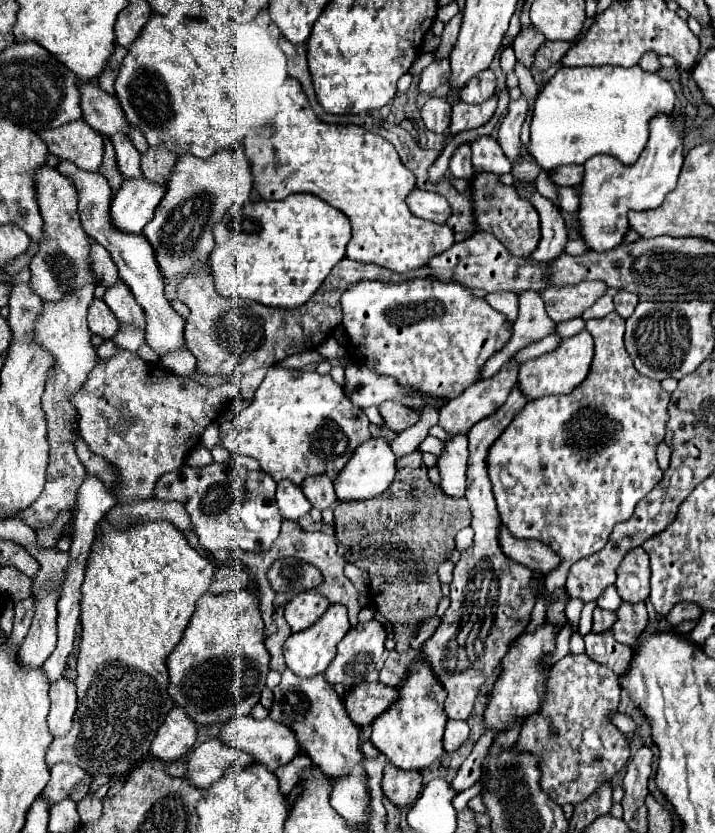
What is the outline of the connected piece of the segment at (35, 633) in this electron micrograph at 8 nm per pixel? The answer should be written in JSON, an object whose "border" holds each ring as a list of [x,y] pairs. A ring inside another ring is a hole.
{"border":[[[44,590],[40,594],[34,594],[34,600],[36,600],[36,616],[18,650],[18,662],[28,668],[40,668],[56,648],[58,596],[50,590]]]}

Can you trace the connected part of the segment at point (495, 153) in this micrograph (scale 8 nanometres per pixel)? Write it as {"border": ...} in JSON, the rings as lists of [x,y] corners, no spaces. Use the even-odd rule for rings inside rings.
{"border":[[[482,136],[474,140],[470,146],[472,146],[472,164],[476,172],[490,172],[498,176],[510,172],[510,160],[506,158],[506,154],[502,154],[502,148],[494,138]]]}

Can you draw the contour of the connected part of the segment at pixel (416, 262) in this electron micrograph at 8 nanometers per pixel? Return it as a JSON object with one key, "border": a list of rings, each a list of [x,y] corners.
{"border":[[[288,78],[282,86],[274,124],[246,134],[244,152],[250,160],[254,190],[264,200],[282,200],[290,194],[314,194],[348,216],[352,224],[352,238],[346,246],[346,258],[350,260],[378,264],[382,268],[388,268],[390,272],[404,274],[426,266],[432,256],[442,254],[454,244],[454,232],[450,234],[450,228],[446,224],[422,220],[408,210],[406,196],[410,194],[410,190],[416,188],[416,178],[400,162],[394,146],[360,126],[334,126],[320,122],[312,112],[298,80],[294,78]]]}

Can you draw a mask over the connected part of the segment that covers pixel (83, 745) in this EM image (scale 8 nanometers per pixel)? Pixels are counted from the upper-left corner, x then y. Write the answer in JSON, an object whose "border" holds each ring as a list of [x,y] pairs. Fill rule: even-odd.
{"border":[[[146,522],[146,524],[134,524],[128,528],[112,528],[106,524],[102,538],[96,542],[88,566],[86,566],[86,574],[84,574],[84,582],[82,582],[82,614],[80,614],[80,624],[82,624],[82,640],[80,640],[80,652],[78,652],[78,676],[76,676],[76,696],[78,696],[78,708],[74,712],[74,724],[72,730],[64,736],[58,738],[50,744],[48,752],[46,752],[46,762],[48,766],[56,764],[56,762],[70,762],[70,764],[78,764],[82,770],[86,770],[92,776],[128,776],[130,770],[134,770],[140,760],[146,756],[146,752],[150,750],[150,742],[156,734],[156,730],[160,728],[160,724],[164,722],[166,714],[170,712],[170,708],[174,706],[170,694],[168,694],[168,668],[166,668],[166,658],[168,654],[176,648],[176,644],[180,642],[186,624],[190,622],[194,608],[196,608],[196,600],[208,592],[208,586],[214,578],[214,566],[200,556],[184,538],[184,534],[174,528],[174,524],[170,522]]]}

